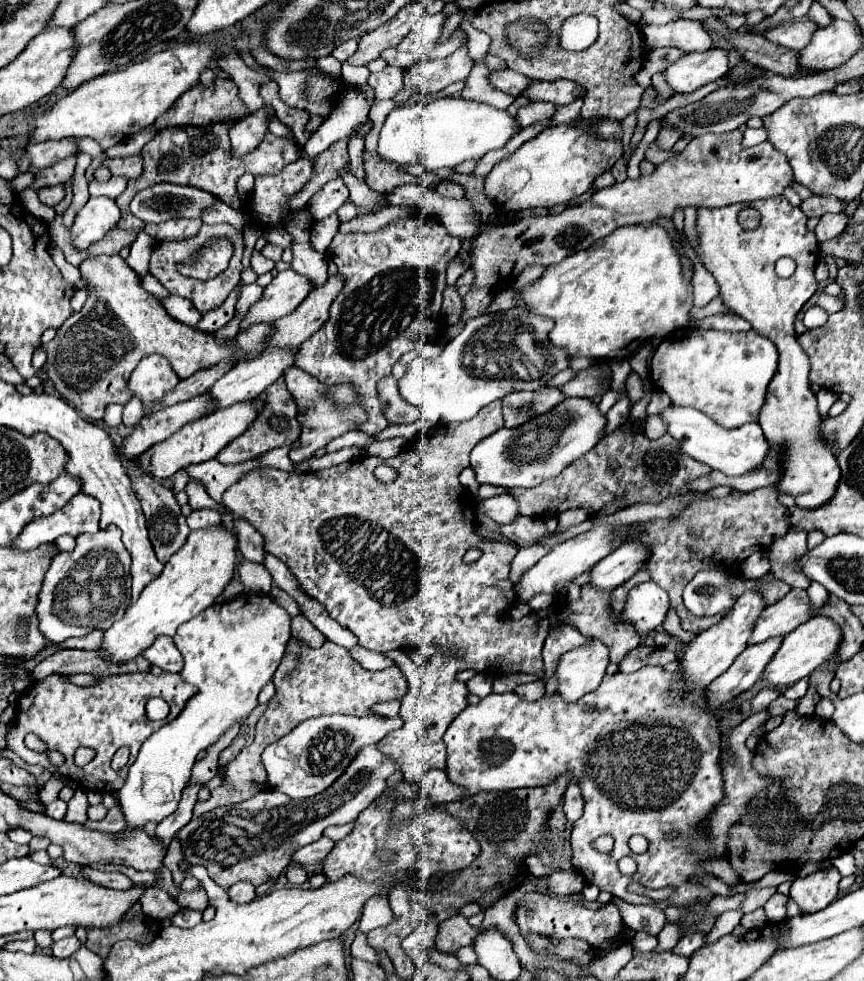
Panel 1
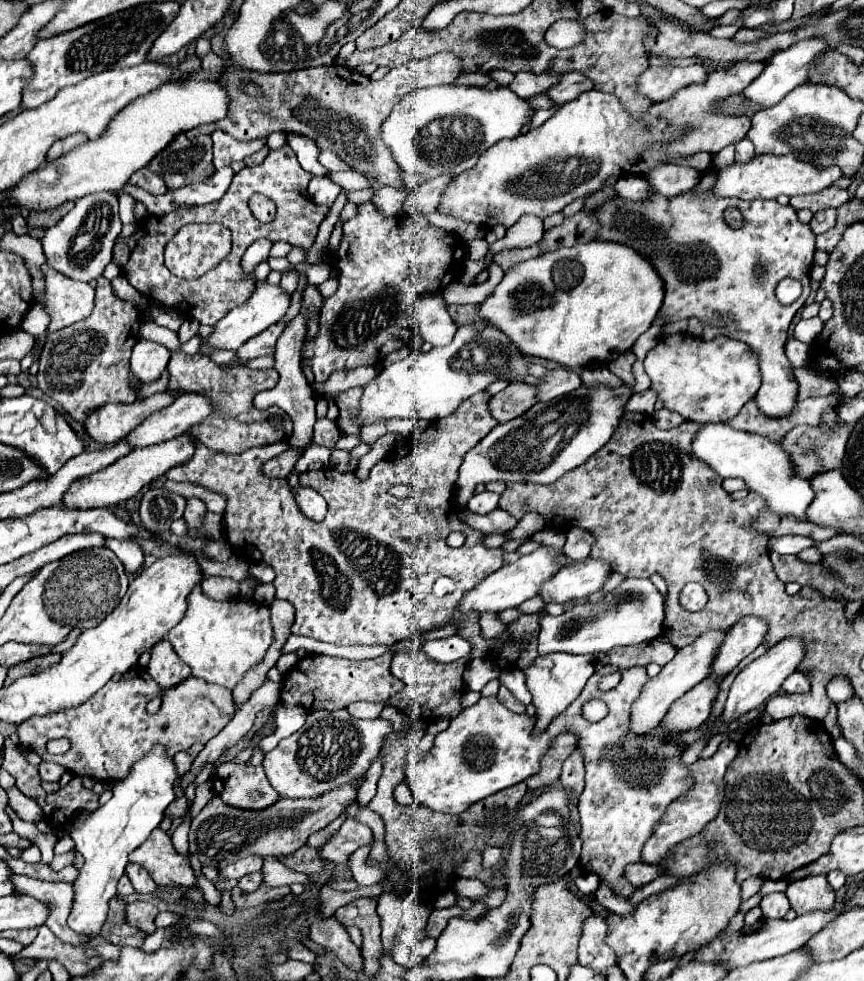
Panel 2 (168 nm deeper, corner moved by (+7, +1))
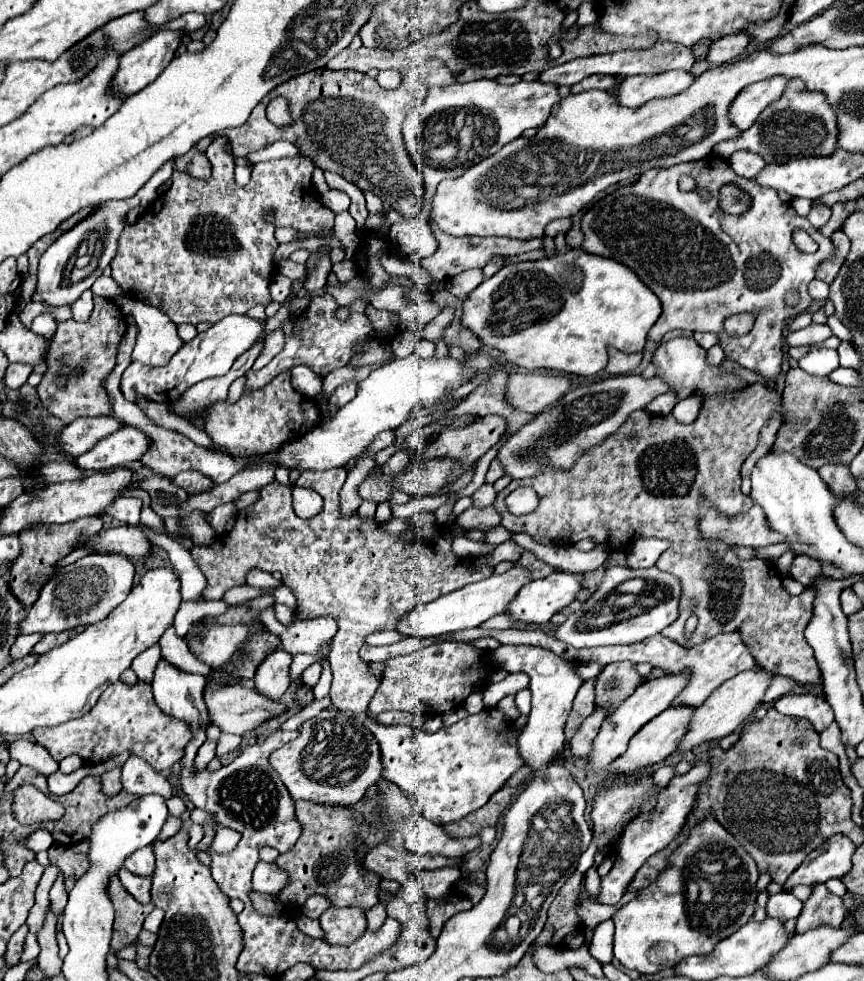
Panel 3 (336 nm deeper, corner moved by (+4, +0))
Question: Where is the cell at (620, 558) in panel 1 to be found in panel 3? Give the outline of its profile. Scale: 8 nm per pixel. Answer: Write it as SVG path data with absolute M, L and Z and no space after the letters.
M554 571L544 579L526 583L516 599L512 599L506 613L510 613L520 627L548 623L554 613L574 601L576 593L582 589L582 579L582 573Z

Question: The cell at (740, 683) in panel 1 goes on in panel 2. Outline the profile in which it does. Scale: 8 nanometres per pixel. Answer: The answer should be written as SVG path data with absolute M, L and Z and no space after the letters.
M709 676L697 686L693 686L693 690L685 694L685 698L679 698L673 704L673 710L669 710L669 718L661 722L665 730L685 732L691 728L699 728L711 714L713 702L721 690L721 682L723 678Z

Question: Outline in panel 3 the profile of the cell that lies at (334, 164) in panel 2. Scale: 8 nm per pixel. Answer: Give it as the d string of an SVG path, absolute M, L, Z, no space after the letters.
M278 141L276 145L270 145L270 147L262 149L262 151L250 153L246 159L248 159L248 163L256 165L260 161L268 161L268 159L276 159L276 157L286 157L286 155L300 155L300 151L296 151L292 147L292 143L288 143L288 141Z

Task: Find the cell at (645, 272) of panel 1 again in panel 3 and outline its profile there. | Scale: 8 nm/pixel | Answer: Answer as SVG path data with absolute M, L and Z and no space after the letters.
M570 249L568 253L550 259L506 265L494 277L484 279L462 303L460 323L470 329L482 345L500 351L508 363L526 371L552 369L590 377L606 367L610 347L624 353L642 351L646 333L658 321L660 313L662 307L656 295L652 295L628 267L612 259L590 255L582 249Z

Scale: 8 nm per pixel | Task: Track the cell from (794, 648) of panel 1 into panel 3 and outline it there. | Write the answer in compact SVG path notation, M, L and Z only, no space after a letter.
M756 669L756 671L744 671L728 681L724 681L716 691L712 691L712 695L694 711L690 723L688 723L688 729L682 737L682 741L678 743L678 749L680 751L690 751L694 747L698 747L700 743L704 741L714 741L714 739L722 739L726 735L730 735L732 731L736 731L736 727L740 723L744 723L752 713L754 709L760 705L764 693L766 693L766 687L768 687L768 681L770 677L774 677L770 671L764 671L764 669Z

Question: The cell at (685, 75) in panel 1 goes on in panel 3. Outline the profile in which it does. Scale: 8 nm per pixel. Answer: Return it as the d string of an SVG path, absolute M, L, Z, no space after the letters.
M666 71L654 77L648 75L636 75L626 77L620 83L620 91L614 93L614 99L618 105L624 107L640 107L646 101L660 99L660 97L672 97L686 87L690 87L694 81L694 75L688 71Z

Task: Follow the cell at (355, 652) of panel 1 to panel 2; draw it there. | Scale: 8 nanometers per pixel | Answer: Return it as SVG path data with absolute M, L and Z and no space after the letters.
M295 652L283 654L277 661L276 667L278 668L279 672L281 672L281 674L284 674L287 672L287 670L290 670L293 666L295 666L297 662L298 658Z

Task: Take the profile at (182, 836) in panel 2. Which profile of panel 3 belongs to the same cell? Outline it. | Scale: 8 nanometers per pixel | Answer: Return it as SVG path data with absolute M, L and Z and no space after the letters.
M206 741L196 755L196 769L204 769L216 755L216 741Z

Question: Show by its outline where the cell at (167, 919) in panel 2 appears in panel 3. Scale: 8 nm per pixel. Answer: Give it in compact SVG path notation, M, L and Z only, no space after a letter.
M154 907L154 909L152 909L152 913L150 913L150 915L146 917L146 921L144 921L144 929L148 929L148 931L156 933L156 931L160 929L162 919L164 919L164 911L160 911L158 907Z

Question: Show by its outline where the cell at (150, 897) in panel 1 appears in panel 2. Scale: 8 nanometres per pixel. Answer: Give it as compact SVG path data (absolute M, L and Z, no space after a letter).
M129 864L125 872L127 872L127 876L129 876L129 880L131 880L137 894L155 894L157 892L157 884L149 878L149 874L143 866Z

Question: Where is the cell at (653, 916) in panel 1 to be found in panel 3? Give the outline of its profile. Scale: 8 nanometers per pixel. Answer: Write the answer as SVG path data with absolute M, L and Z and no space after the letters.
M708 763L694 765L688 773L678 775L678 777L674 777L674 779L668 783L668 787L658 795L658 803L656 803L654 809L650 809L648 813L642 813L642 815L634 817L632 823L628 823L624 835L622 835L622 837L618 839L618 843L616 843L618 861L614 863L614 867L610 869L610 873L608 873L606 877L602 877L602 881L600 881L600 893L598 893L598 897L596 897L598 903L616 905L616 903L622 899L622 895L624 895L624 891L626 891L626 887L628 887L628 883L630 883L632 877L634 877L634 873L642 867L642 863L644 863L650 855L654 855L656 851L664 849L664 847L680 833L680 829L682 829L682 825L684 825L684 819L686 819L688 811L692 809L692 805L694 805L694 801L696 801L698 783L700 783L702 779L706 779L706 777L708 777Z

